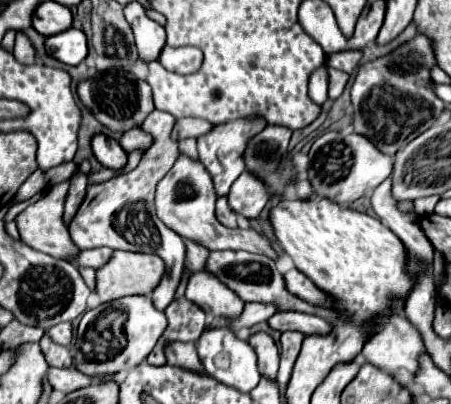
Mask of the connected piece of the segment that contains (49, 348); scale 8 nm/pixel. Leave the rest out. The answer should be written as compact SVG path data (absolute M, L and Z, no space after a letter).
M48 332L40 340L40 348L42 348L42 352L44 352L44 356L46 356L46 360L48 360L50 366L54 366L54 368L66 368L66 366L70 366L68 348L52 342L52 338L48 336Z

